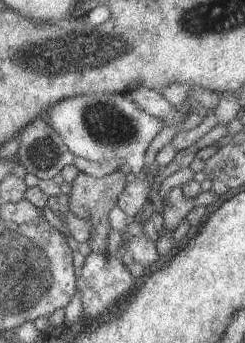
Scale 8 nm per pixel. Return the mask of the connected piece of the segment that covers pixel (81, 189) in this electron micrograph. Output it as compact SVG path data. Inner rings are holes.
M120 170L105 175L103 178L95 178L83 172L78 172L78 175L71 183L71 192L69 195L70 205L68 210L72 211L72 213L79 218L86 219L86 221L92 223L94 233L92 233L92 237L88 239L88 245L94 253L107 250L107 246L109 245L109 233L113 230L110 226L108 215L110 211L116 207L117 199L127 184L126 176Z

